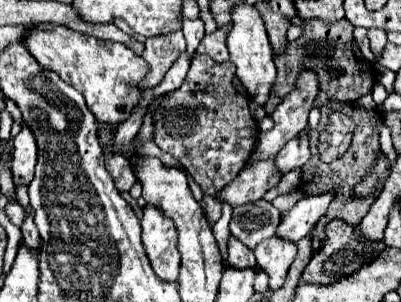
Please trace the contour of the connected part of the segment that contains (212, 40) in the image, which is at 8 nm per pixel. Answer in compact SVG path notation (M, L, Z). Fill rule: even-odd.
M221 26L221 28L217 28L215 32L211 32L211 34L207 34L203 40L201 40L201 44L199 44L199 48L195 50L195 54L209 54L215 62L227 62L229 60L229 54L227 54L227 32L229 32L229 28L227 26Z

